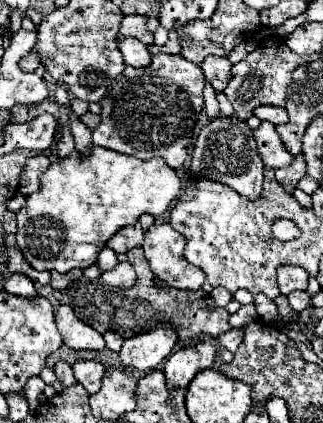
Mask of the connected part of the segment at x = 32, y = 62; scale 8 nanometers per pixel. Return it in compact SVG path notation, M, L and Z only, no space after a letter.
M30 52L28 56L24 56L18 66L24 70L24 72L34 72L38 66L40 66L40 60L38 60L38 52Z

